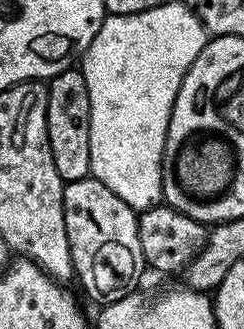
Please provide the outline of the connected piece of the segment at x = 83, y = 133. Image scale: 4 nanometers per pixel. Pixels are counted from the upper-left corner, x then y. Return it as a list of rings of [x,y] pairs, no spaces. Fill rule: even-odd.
[[[70,68],[59,72],[47,82],[47,136],[51,156],[55,160],[55,172],[59,172],[64,183],[83,180],[91,174],[91,140],[89,125],[91,124],[91,96],[87,96],[87,80],[83,80],[80,69]]]

